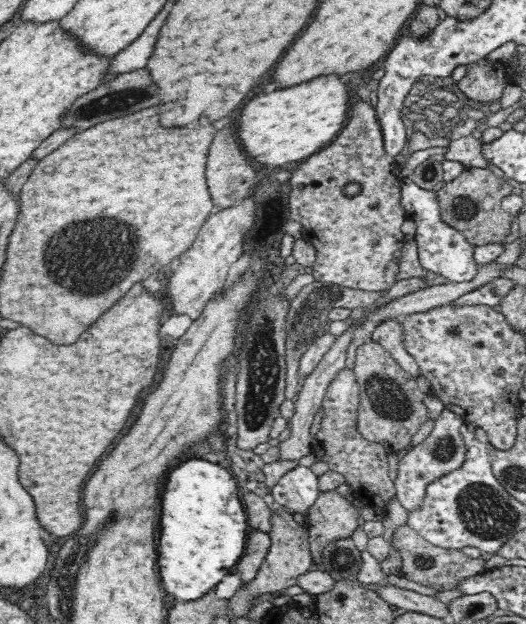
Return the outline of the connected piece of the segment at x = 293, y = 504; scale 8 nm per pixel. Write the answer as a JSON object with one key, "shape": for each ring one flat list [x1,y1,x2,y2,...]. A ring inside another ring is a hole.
{"shape":[[297,466,295,469,288,471,276,481,276,485,270,489,273,499,282,507,288,509,288,513,304,514,307,509,313,505,315,499,319,496,321,490,319,489,318,476,316,476,308,467]]}

